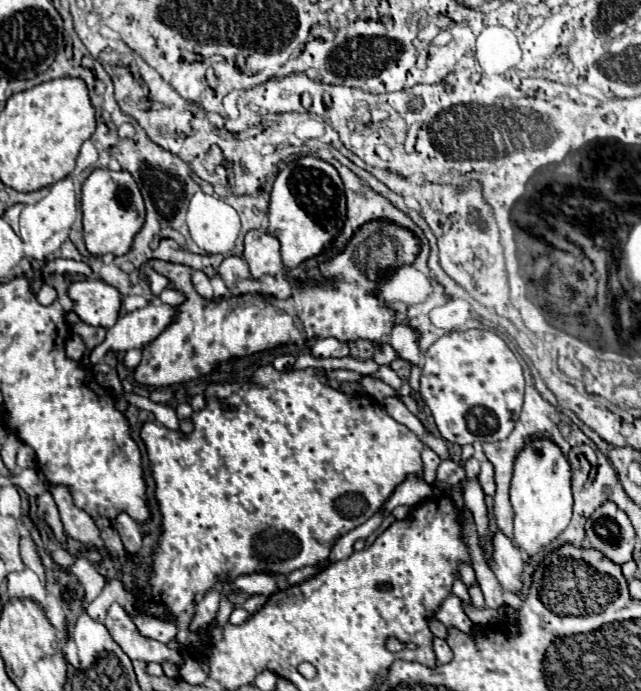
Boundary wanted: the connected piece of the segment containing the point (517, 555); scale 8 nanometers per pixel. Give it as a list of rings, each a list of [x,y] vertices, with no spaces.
[[[494,534],[494,554],[490,560],[490,568],[496,574],[500,586],[506,592],[520,594],[522,590],[522,570],[524,570],[524,560],[522,552],[512,544],[510,538],[504,534]]]

